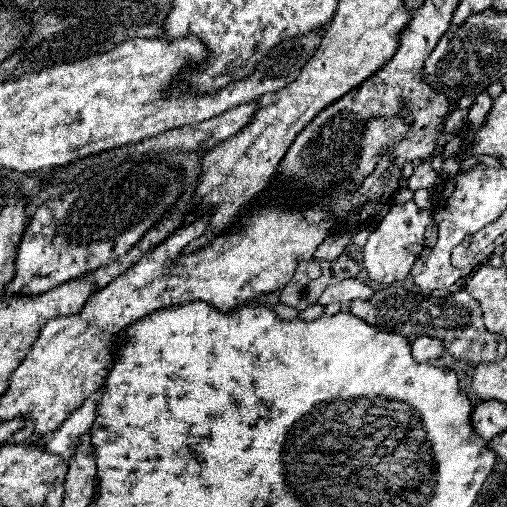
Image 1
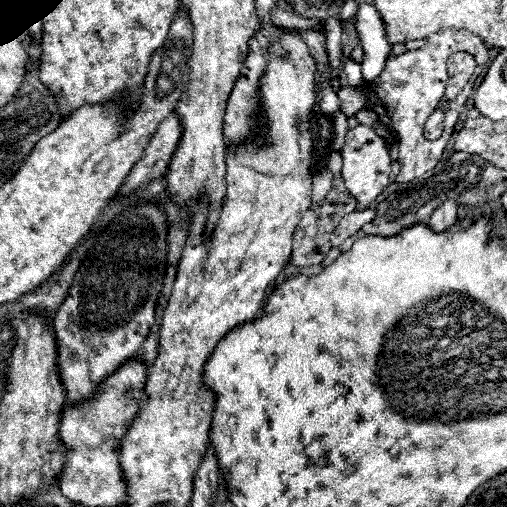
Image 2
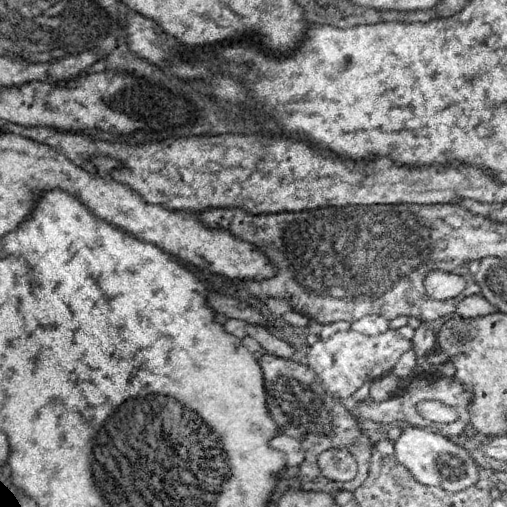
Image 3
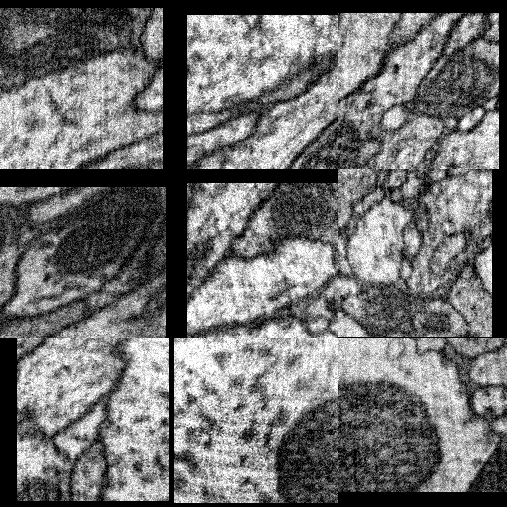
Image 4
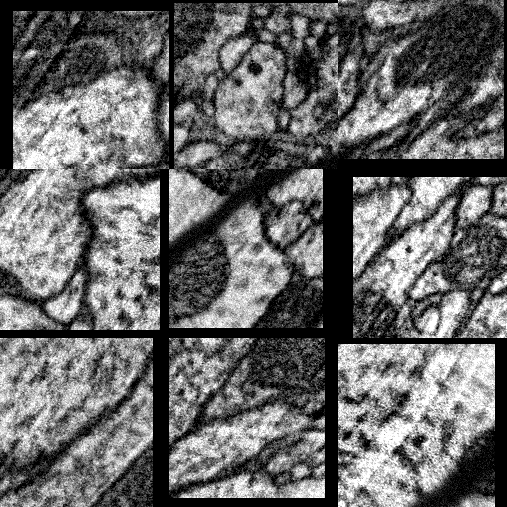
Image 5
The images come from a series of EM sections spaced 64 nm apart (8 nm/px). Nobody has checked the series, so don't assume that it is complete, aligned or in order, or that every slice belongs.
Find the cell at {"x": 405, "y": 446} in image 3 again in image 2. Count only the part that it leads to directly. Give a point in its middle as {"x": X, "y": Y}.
{"x": 505, "y": 95}

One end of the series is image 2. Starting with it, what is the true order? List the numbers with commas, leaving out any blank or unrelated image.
2, 1, 4, 5, 3

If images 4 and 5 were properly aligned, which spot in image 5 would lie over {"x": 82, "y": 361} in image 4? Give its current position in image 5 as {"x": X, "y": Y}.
{"x": 64, "y": 206}

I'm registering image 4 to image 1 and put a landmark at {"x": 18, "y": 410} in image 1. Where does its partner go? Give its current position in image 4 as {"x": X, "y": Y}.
{"x": 31, "y": 397}

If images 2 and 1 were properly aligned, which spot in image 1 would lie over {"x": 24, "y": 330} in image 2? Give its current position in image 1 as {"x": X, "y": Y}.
{"x": 14, "y": 196}

